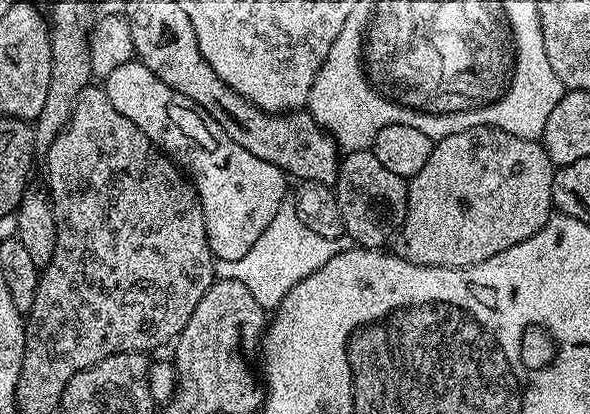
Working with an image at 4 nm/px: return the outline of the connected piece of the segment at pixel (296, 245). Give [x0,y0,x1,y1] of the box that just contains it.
[214,199,341,283]

